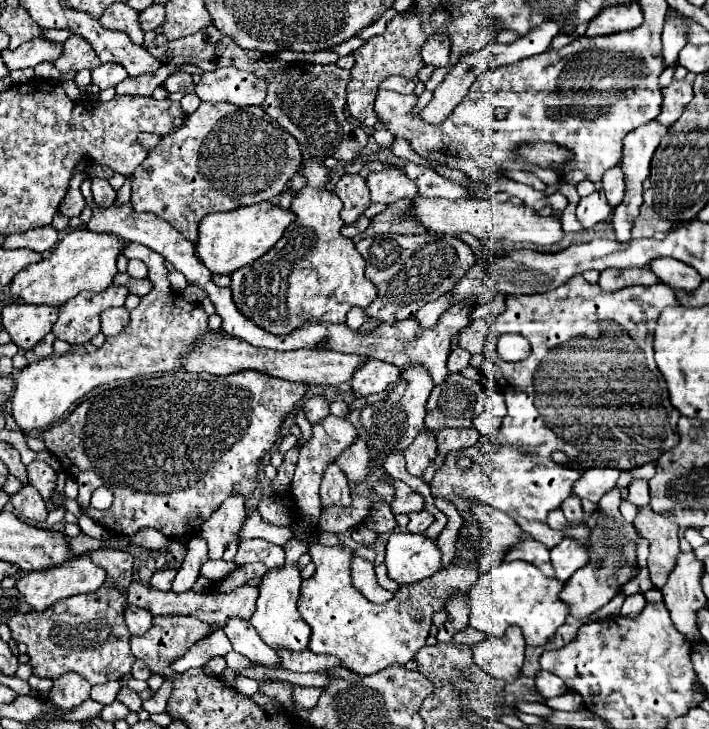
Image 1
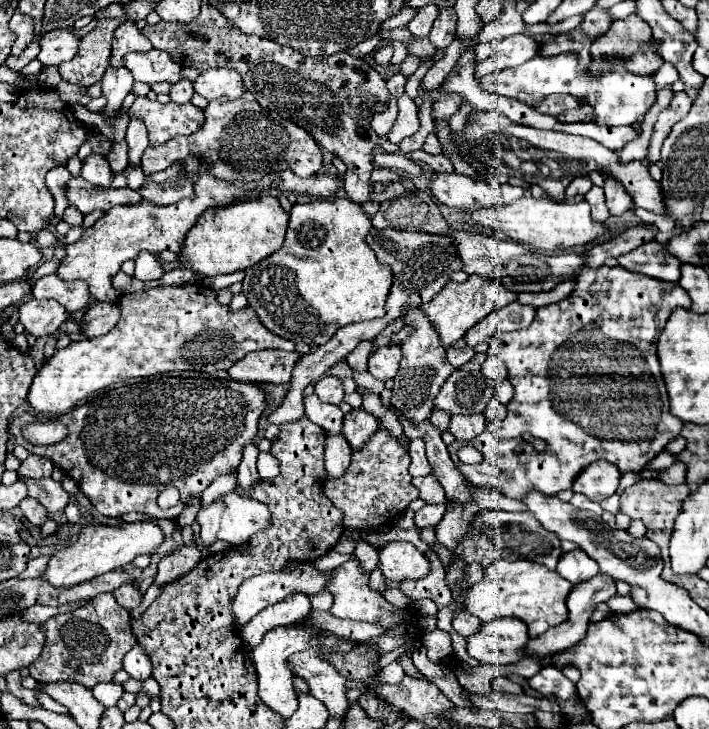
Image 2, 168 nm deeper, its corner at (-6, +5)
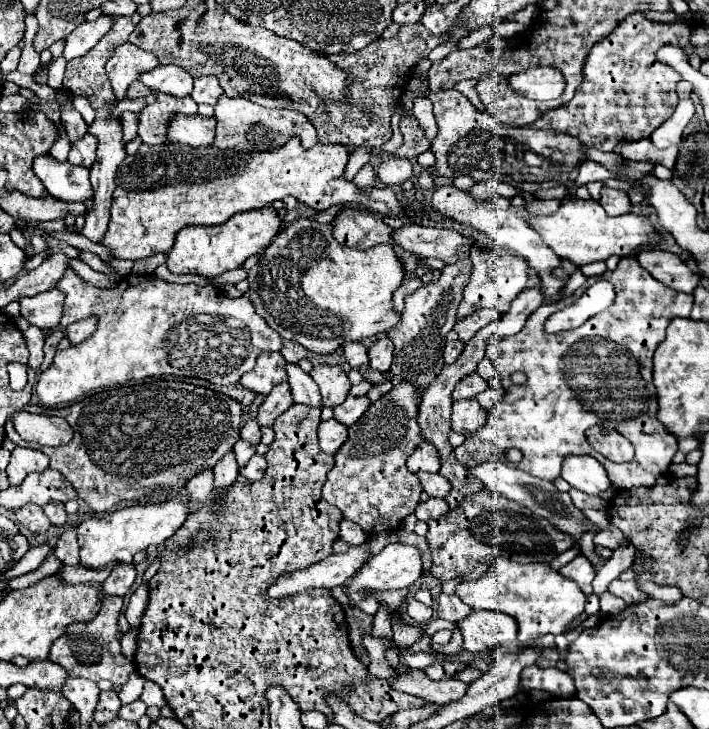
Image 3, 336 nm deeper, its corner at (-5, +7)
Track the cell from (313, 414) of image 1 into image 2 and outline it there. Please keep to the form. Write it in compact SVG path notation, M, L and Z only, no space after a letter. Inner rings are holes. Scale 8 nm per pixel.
M324 375L322 379L316 381L316 395L324 401L324 403L332 403L332 405L338 405L344 397L344 387L342 387L342 381L338 377L332 377L332 375Z

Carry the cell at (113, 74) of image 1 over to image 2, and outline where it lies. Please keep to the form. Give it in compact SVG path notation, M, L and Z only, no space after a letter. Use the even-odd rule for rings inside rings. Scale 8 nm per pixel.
M126 67L108 69L100 83L102 83L102 95L108 99L102 109L102 115L106 121L112 121L118 117L126 95L132 91L134 77L130 77L130 71Z

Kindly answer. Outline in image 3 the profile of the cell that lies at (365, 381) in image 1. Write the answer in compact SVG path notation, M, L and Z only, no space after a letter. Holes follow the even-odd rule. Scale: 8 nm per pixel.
M383 337L379 341L373 343L373 347L369 349L369 365L371 369L377 371L389 371L391 359L393 359L393 343L389 337Z

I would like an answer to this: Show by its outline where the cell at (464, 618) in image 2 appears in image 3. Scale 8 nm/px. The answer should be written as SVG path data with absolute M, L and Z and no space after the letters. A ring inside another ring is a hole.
M439 595L437 597L437 615L441 619L447 619L451 623L459 623L461 619L465 619L473 609L469 605L465 605L457 595Z

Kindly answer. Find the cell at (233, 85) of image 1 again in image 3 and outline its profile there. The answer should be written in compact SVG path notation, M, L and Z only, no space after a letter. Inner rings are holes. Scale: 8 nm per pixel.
M205 75L205 77L201 77L201 79L195 79L195 87L193 87L191 97L193 97L197 103L215 105L219 95L223 95L223 89L221 89L217 77Z

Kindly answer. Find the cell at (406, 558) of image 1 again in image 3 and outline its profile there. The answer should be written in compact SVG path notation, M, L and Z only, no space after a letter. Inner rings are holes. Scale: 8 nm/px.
M393 543L387 545L379 555L371 557L351 579L347 579L347 585L353 591L361 589L375 589L375 591L387 591L387 589L403 589L413 585L421 577L421 555L415 547Z

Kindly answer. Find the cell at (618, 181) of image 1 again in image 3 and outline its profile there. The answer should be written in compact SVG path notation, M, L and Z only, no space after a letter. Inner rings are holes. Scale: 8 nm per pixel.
M603 187L601 189L601 199L599 203L605 207L605 211L609 215L625 215L629 213L631 209L631 203L629 203L629 195L625 191L619 191L619 189L609 189L609 187Z

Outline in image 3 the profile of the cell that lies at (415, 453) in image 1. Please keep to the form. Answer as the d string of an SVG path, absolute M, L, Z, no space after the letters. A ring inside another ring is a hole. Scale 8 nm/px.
M423 441L415 453L407 459L407 469L411 473L419 473L419 471L427 471L427 473L437 473L439 471L439 457L437 457L437 451L431 443Z

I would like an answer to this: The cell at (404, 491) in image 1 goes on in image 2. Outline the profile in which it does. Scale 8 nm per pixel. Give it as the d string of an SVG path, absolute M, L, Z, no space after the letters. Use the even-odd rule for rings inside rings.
M432 475L416 477L416 479L412 479L412 485L420 489L420 499L424 499L426 503L446 503L444 487L440 485L440 481L436 477L432 477Z

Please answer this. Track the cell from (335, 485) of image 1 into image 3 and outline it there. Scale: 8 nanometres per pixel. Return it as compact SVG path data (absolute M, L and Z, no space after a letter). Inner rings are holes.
M335 419L323 421L319 425L319 447L327 455L335 455L347 439L347 427Z

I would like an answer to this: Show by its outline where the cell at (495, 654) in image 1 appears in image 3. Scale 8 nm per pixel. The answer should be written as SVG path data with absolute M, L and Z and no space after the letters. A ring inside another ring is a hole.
M473 611L457 623L463 633L463 649L481 653L517 637L517 621L499 611Z

